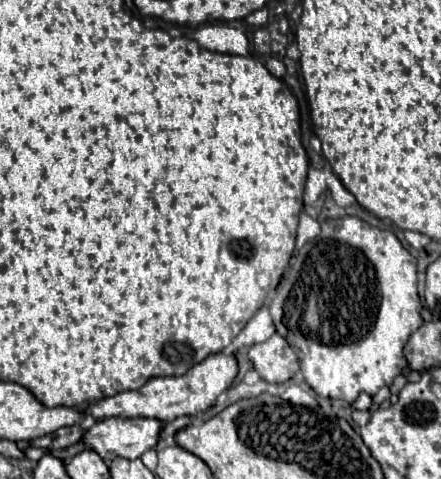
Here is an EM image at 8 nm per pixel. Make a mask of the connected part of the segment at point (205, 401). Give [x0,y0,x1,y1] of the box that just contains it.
[85,354,239,422]

